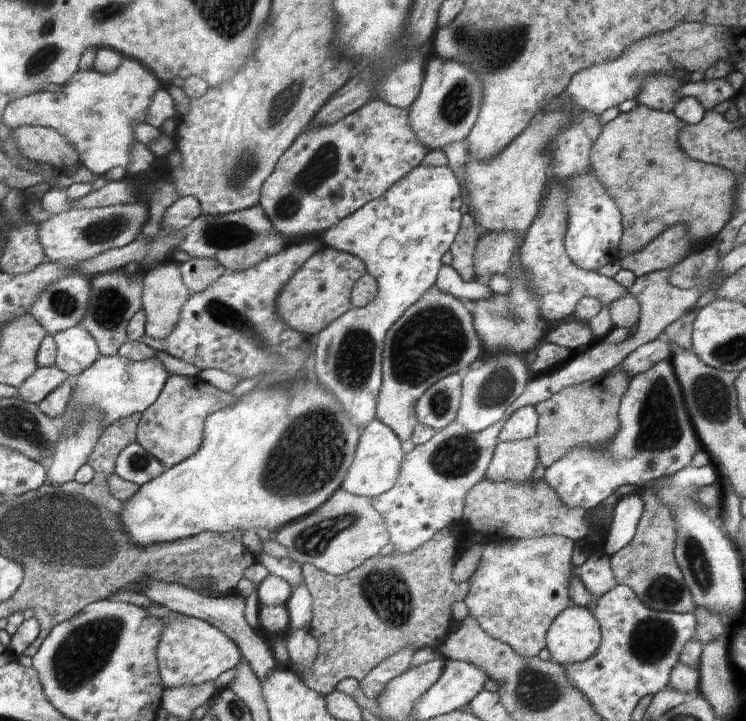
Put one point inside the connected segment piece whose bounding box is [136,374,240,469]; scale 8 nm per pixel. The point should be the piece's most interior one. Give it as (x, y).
(171, 429)

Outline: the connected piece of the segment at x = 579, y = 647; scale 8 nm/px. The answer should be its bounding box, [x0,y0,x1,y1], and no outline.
[545,605,600,664]

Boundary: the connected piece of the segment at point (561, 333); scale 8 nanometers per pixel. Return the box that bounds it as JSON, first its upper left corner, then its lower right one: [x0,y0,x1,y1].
[542,318,595,353]

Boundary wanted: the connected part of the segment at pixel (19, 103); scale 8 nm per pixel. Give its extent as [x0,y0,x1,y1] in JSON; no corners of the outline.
[1,57,162,178]

